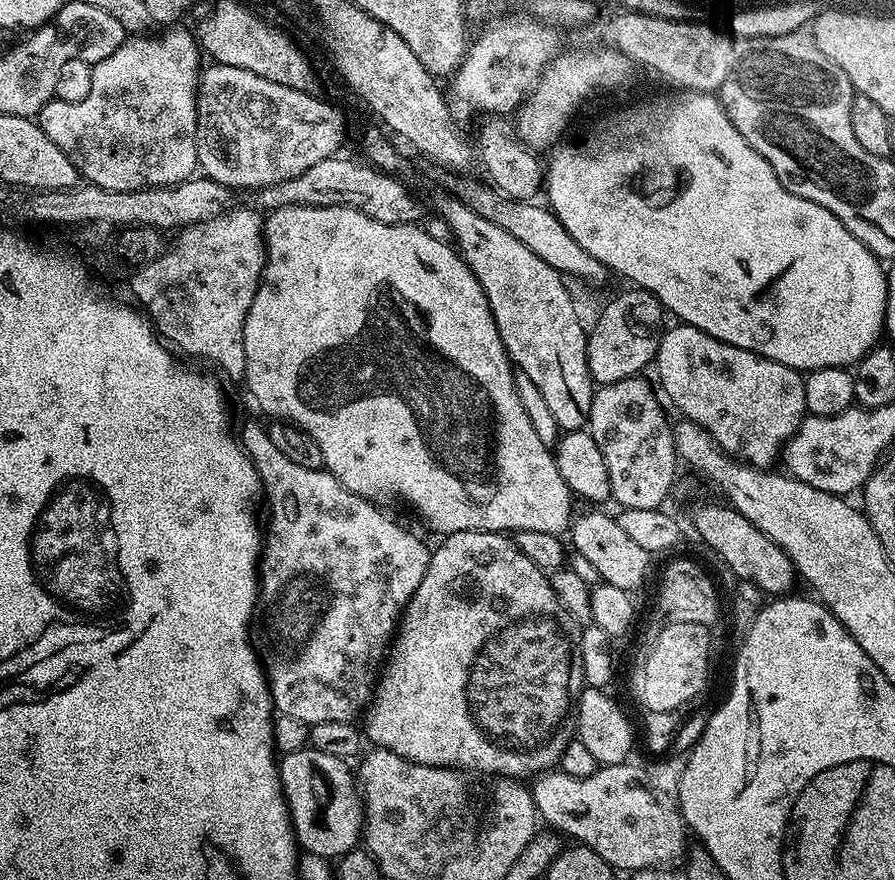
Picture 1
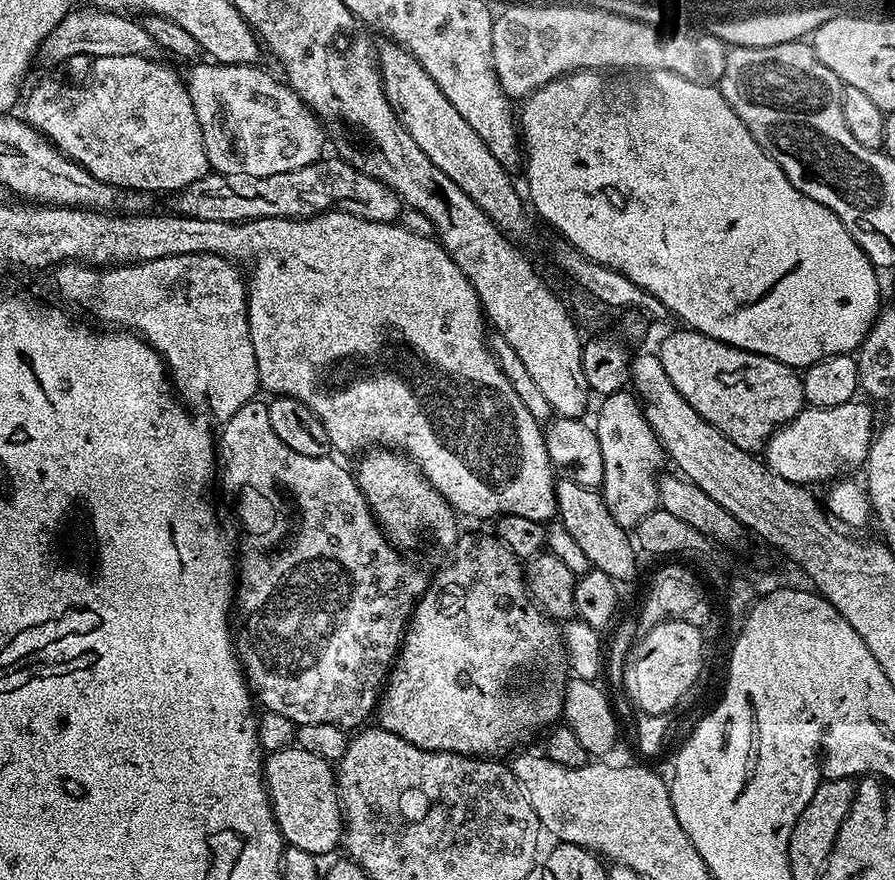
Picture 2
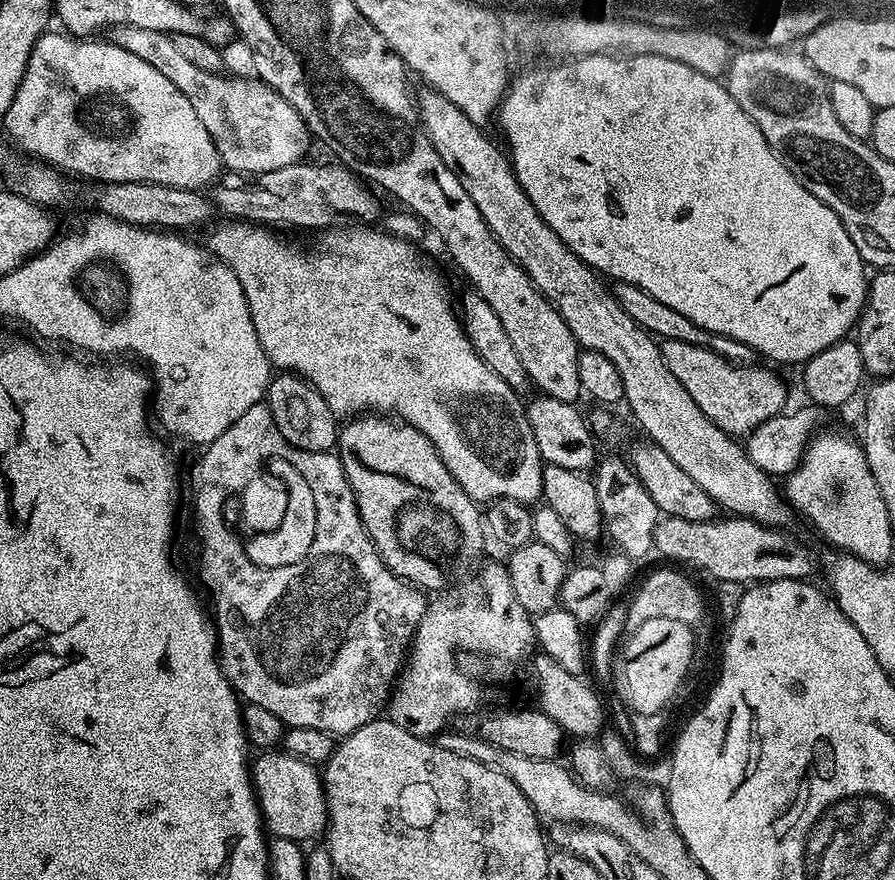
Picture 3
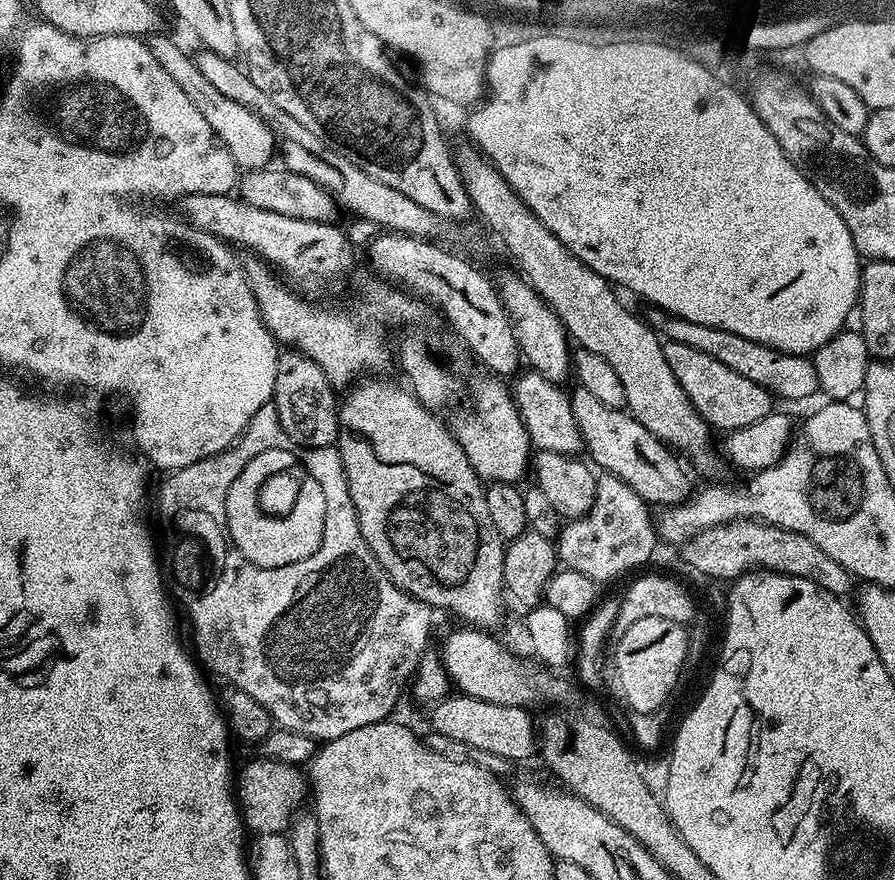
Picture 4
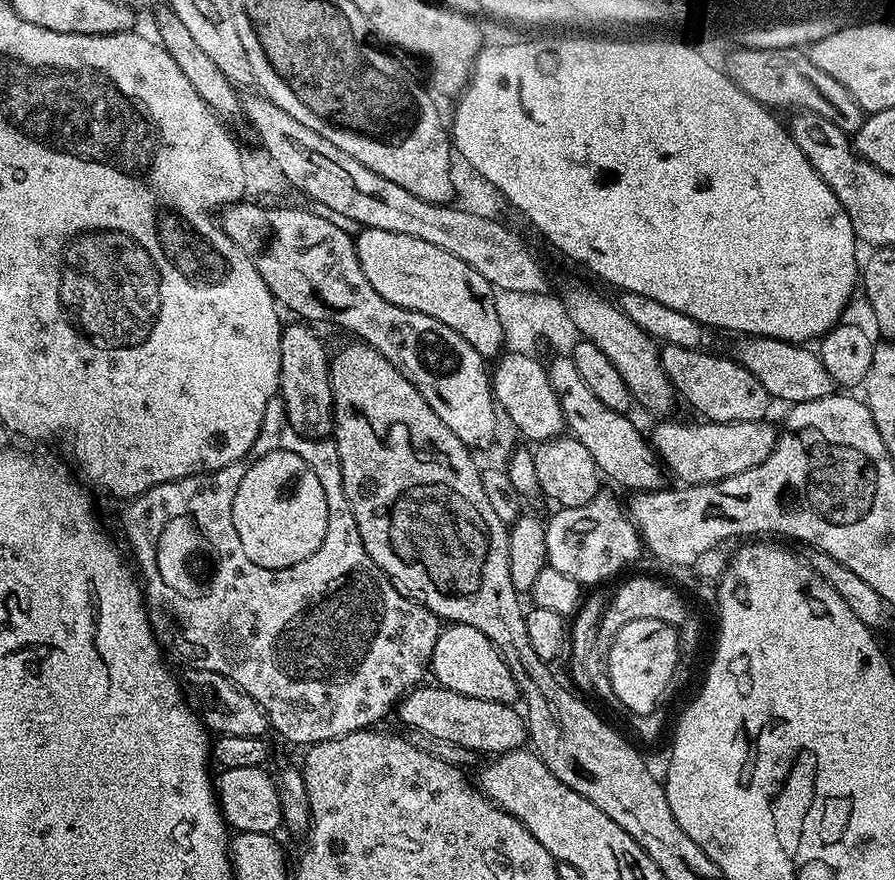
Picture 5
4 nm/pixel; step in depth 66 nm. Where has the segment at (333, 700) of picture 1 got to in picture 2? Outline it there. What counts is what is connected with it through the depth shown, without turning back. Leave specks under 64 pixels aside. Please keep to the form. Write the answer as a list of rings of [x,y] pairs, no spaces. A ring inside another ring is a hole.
[[[260,398],[247,400],[238,410],[234,410],[229,420],[223,421],[221,428],[224,429],[218,432],[219,483],[220,480],[224,483],[226,491],[239,494],[244,490],[242,482],[254,482],[260,470],[262,482],[270,482],[272,478],[272,504],[280,512],[276,518],[274,532],[252,532],[250,538],[246,538],[246,544],[238,544],[238,583],[234,588],[234,643],[244,670],[244,679],[247,680],[248,687],[261,709],[276,711],[295,726],[306,723],[332,723],[345,730],[359,729],[365,723],[363,720],[371,712],[373,715],[377,711],[389,671],[396,662],[396,654],[404,639],[404,629],[408,627],[408,621],[412,618],[412,610],[418,597],[429,586],[429,577],[427,575],[424,577],[414,565],[407,564],[404,561],[407,559],[392,547],[387,536],[380,531],[380,526],[372,514],[372,507],[366,502],[355,475],[349,469],[347,472],[338,461],[332,460],[331,455],[310,458],[306,454],[298,454],[298,450],[290,450],[290,446],[286,446],[286,442],[282,442],[278,434],[274,434],[274,426],[270,426],[270,414],[265,401],[260,401]],[[272,542],[278,556],[264,558],[260,550],[264,550]]]

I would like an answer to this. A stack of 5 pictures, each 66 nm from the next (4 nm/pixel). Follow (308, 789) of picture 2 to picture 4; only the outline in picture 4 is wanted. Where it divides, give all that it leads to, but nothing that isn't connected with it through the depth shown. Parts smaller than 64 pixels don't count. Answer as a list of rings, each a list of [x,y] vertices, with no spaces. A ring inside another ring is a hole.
[[[253,758],[238,776],[238,800],[242,805],[242,819],[249,829],[256,834],[283,833],[292,823],[296,812],[300,811],[306,800],[306,776],[299,767],[284,764],[281,761]]]

